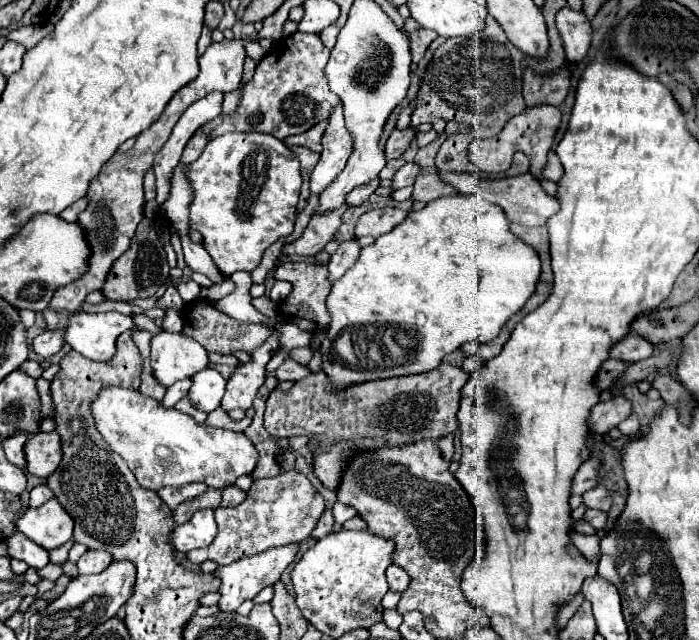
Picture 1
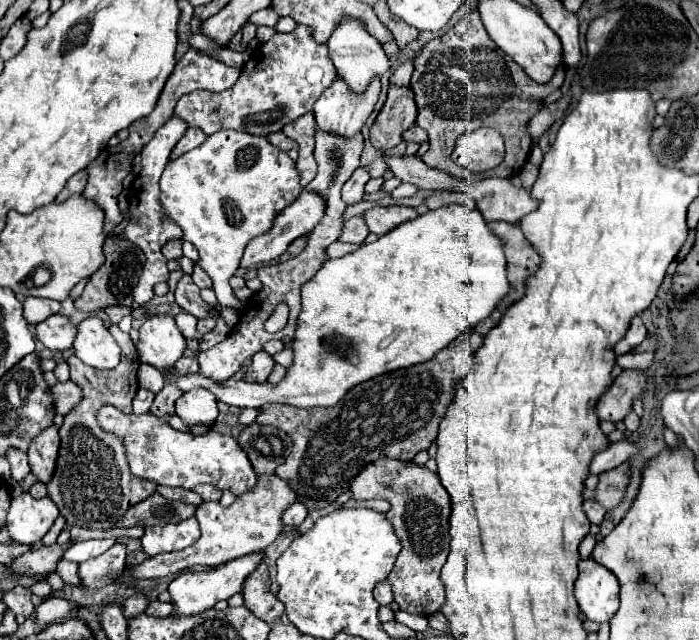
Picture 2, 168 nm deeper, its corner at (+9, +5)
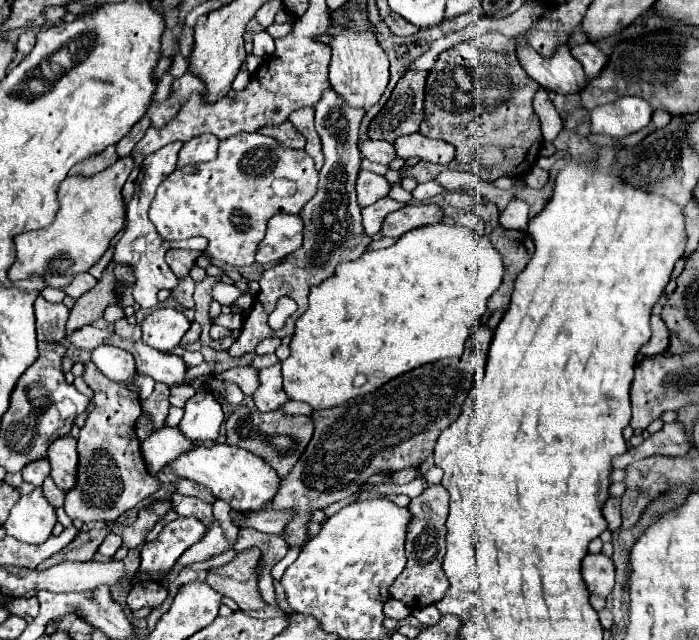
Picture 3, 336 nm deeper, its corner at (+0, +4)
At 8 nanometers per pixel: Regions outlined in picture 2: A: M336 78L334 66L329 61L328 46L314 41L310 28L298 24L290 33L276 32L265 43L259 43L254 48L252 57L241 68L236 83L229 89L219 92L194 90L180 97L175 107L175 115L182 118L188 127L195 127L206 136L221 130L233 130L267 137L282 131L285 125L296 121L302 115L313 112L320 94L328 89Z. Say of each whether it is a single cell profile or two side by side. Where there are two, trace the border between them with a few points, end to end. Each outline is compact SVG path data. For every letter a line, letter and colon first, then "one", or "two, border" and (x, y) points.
A: one

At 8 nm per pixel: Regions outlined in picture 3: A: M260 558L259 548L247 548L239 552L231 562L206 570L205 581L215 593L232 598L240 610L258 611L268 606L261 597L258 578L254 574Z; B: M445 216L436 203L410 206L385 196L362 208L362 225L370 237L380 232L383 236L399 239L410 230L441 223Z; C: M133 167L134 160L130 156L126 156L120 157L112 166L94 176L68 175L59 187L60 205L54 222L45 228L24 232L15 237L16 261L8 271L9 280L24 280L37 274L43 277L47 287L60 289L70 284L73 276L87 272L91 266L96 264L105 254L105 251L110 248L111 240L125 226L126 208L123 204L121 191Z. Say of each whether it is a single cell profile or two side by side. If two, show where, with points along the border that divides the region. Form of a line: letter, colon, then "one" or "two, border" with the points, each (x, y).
A: one
B: two, border (408, 205), (399, 210), (392, 211), (382, 221), (380, 231)
C: one

